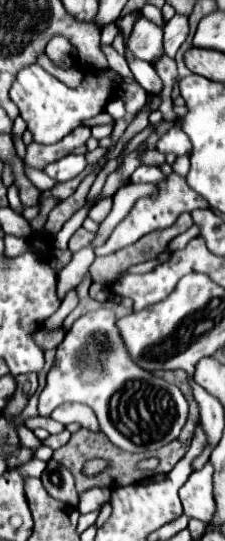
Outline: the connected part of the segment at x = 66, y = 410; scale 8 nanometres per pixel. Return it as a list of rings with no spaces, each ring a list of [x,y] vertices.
[[[63,404],[59,406],[53,414],[53,420],[57,422],[79,422],[81,428],[87,428],[91,432],[99,432],[99,424],[97,424],[97,416],[95,412],[85,406],[85,404]]]

